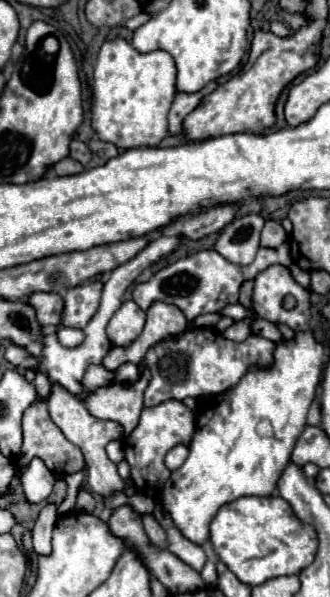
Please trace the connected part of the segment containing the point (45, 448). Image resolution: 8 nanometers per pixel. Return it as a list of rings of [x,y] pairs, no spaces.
[[[36,372],[36,377],[33,381],[38,394],[38,400],[24,412],[24,418],[22,418],[22,430],[24,430],[24,446],[22,446],[22,454],[18,458],[18,464],[20,466],[28,466],[28,462],[38,456],[44,460],[44,464],[52,470],[52,472],[62,472],[62,474],[72,474],[76,470],[82,470],[84,468],[84,456],[82,452],[70,442],[66,440],[66,436],[60,432],[60,428],[50,420],[48,412],[47,399],[51,382],[49,378],[42,372]]]

